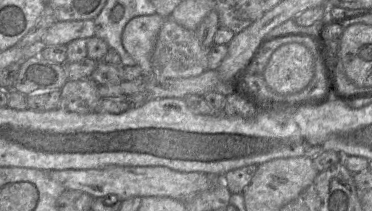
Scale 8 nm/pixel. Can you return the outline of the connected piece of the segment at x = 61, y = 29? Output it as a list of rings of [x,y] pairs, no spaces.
[[[93,19],[77,21],[56,21],[45,33],[45,46],[67,45],[75,39],[89,39],[95,36]]]

